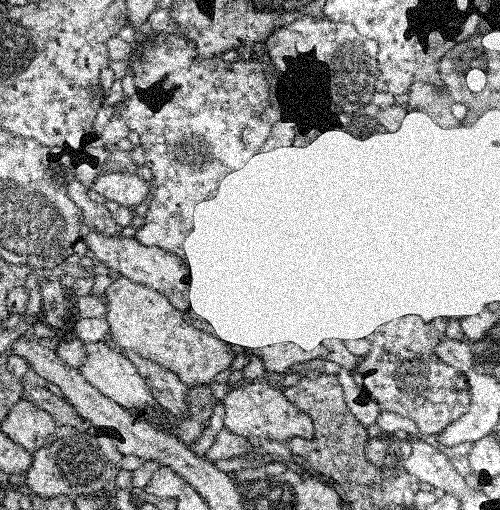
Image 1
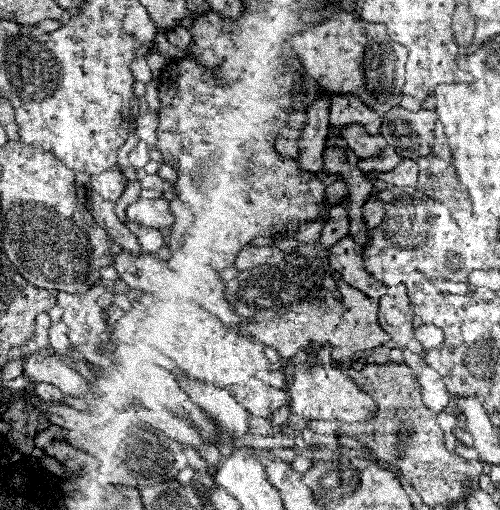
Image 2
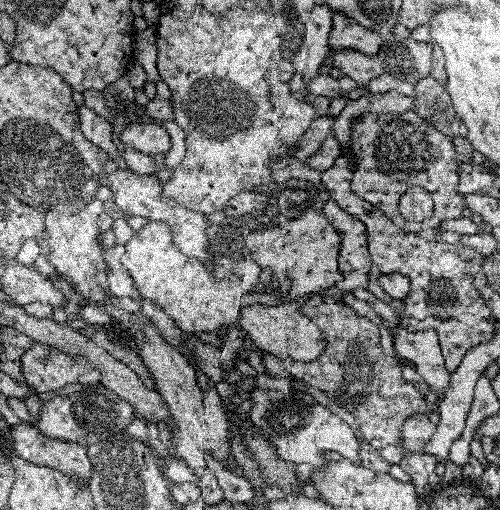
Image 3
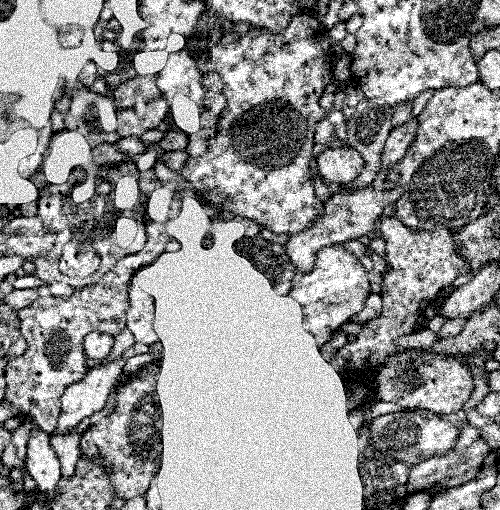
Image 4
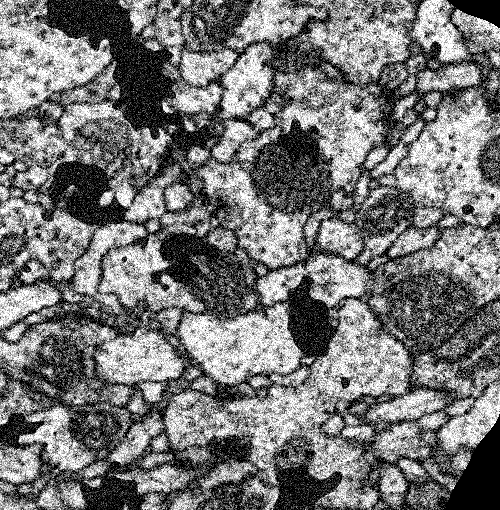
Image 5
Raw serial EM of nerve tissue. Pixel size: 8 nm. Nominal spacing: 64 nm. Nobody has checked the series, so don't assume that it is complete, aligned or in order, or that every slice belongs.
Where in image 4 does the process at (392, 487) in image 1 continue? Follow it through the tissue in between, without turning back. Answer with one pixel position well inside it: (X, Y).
(150, 426)

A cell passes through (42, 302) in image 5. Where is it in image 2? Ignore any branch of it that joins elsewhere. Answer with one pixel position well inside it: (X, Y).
(476, 421)

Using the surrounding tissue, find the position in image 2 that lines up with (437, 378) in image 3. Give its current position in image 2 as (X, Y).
(482, 432)

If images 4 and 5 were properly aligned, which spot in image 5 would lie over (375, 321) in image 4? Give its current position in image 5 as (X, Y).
(290, 391)

